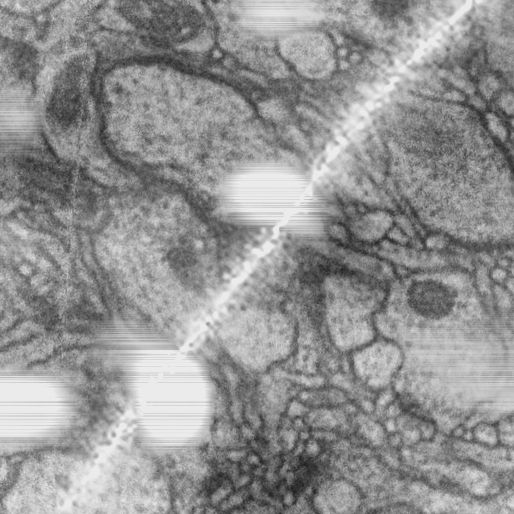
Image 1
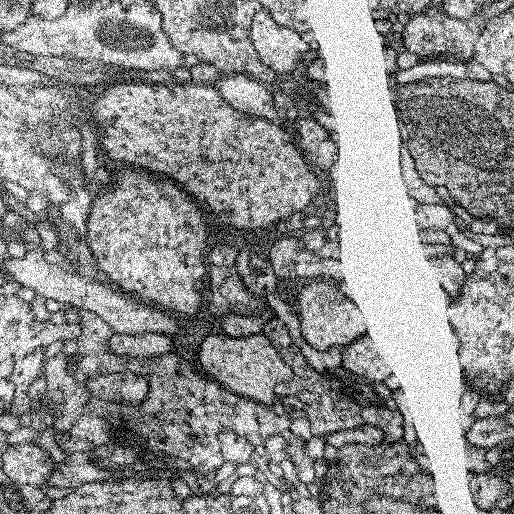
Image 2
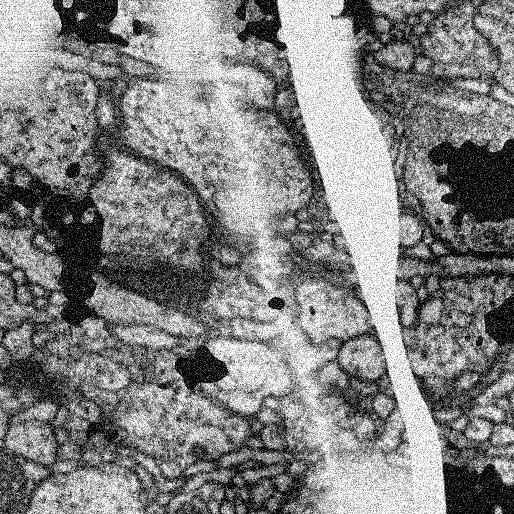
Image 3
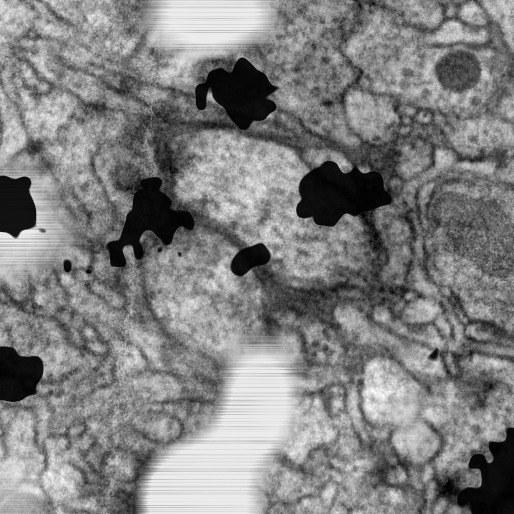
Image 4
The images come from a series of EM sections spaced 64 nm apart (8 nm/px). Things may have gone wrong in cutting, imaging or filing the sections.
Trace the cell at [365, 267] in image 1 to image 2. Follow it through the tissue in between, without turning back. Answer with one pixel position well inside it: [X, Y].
[444, 271]

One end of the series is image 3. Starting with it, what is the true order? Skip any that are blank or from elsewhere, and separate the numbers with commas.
3, 2, 4, 1

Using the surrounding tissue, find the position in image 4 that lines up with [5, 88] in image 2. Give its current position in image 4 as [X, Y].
[103, 111]

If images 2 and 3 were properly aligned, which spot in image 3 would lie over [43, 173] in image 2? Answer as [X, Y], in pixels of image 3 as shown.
[50, 155]

